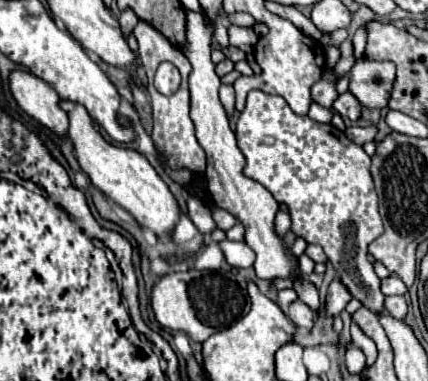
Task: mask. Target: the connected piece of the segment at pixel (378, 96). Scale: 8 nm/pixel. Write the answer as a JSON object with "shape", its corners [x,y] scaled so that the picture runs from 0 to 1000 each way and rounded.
{"shape":[[[834,155],[815,192],[815,239],[839,260],[848,281],[895,286],[909,270],[909,249],[923,223],[923,165]]]}

